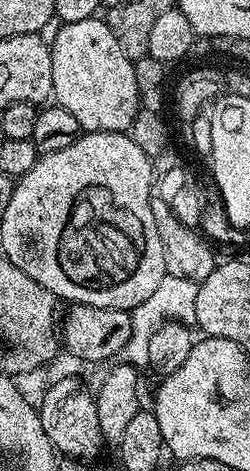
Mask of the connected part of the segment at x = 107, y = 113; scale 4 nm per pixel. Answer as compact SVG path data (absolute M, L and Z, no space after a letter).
M93 16L86 20L65 22L50 45L52 47L52 93L55 105L66 108L66 112L70 112L74 120L78 120L81 131L97 134L131 131L134 116L142 109L142 102L140 102L142 95L136 79L136 67L126 56L126 52L122 52L118 40L114 40L114 32L110 32L107 21L103 17Z

